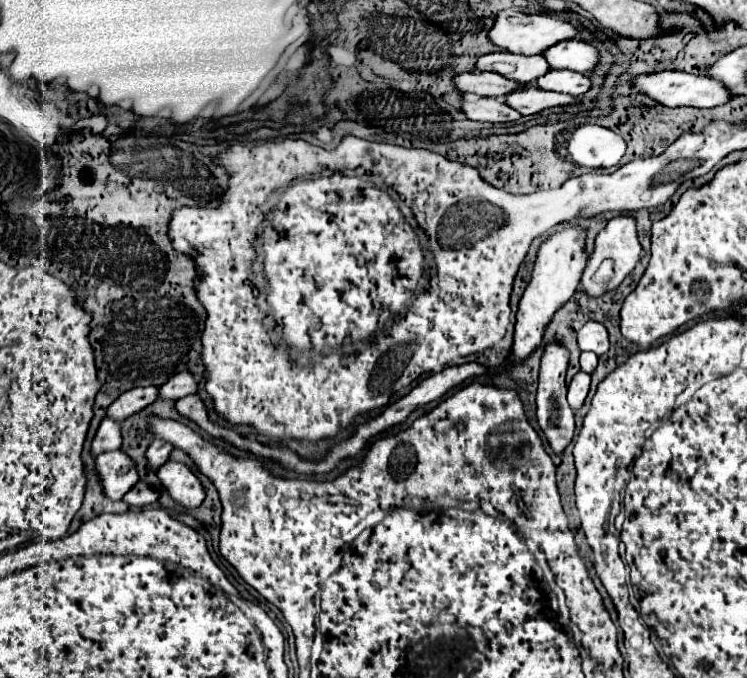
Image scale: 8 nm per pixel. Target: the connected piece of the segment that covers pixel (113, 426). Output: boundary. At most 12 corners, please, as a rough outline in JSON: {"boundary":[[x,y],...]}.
{"boundary":[[105,418],[91,442],[91,456],[121,446],[119,422]]}

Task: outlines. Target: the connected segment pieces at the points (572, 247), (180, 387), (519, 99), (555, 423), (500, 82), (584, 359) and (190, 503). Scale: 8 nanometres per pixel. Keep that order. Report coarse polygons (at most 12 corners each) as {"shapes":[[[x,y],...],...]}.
{"shapes":[[[581,228],[539,248],[517,310],[513,346],[493,374],[521,366],[579,286]],[[183,372],[157,386],[161,400],[195,394],[197,380]],[[535,84],[503,96],[523,116],[577,102],[575,96],[547,92]],[[569,352],[541,358],[537,422],[561,456],[575,432],[565,394]],[[493,72],[453,76],[459,92],[503,96],[517,88],[515,80]],[[581,352],[581,370],[591,374],[597,368],[597,354]],[[165,462],[157,478],[185,508],[197,508],[203,486],[181,462]]]}

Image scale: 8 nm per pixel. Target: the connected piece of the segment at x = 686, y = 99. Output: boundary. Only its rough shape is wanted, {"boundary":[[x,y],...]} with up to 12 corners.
{"boundary":[[639,74],[631,86],[663,106],[713,108],[731,94],[707,76]]}

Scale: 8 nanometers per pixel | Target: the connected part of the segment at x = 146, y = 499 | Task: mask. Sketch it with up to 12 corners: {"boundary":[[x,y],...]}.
{"boundary":[[137,482],[123,502],[129,506],[147,506],[157,502],[159,492]]}

